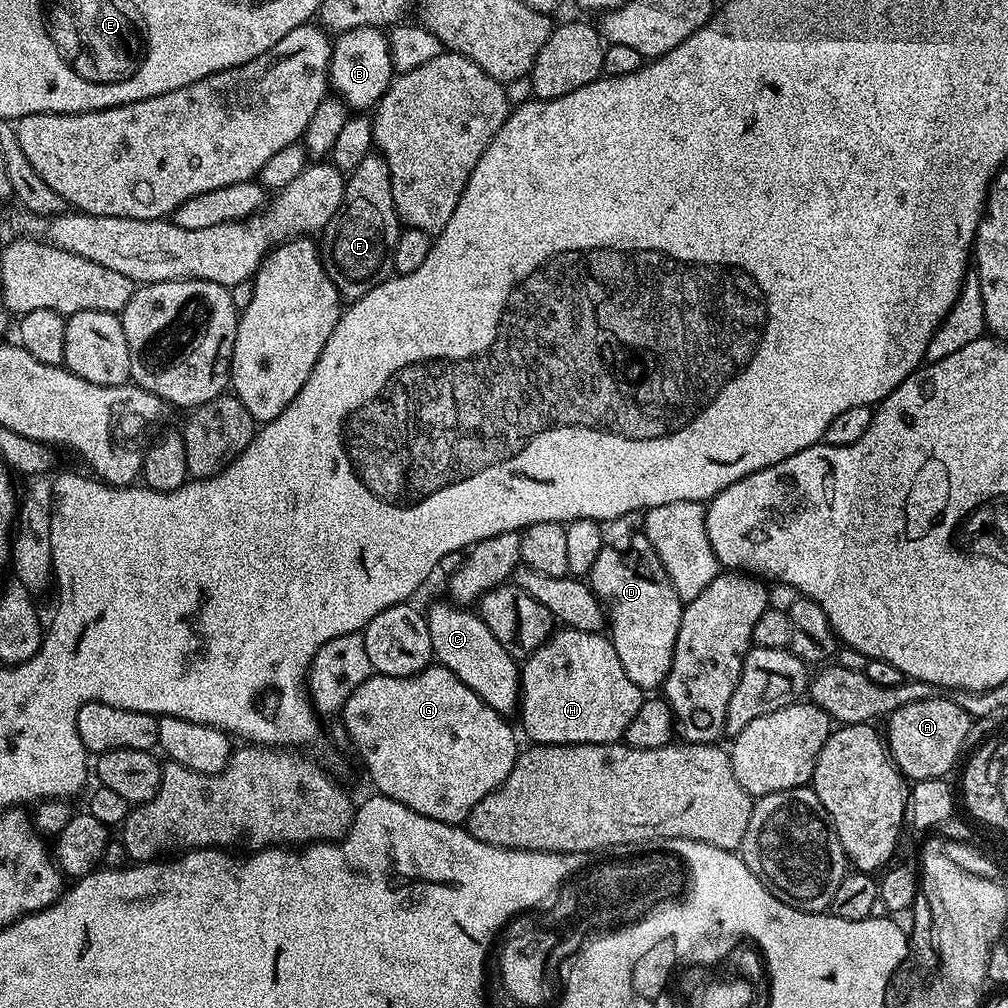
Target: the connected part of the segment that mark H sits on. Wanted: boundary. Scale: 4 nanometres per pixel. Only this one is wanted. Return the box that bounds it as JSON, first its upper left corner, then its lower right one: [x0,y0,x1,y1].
[518,627,645,744]

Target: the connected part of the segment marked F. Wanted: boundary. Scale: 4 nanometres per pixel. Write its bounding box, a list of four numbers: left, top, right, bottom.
[318,154,402,302]

